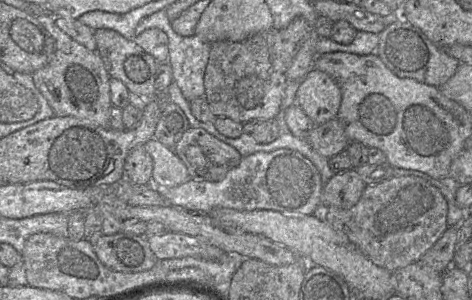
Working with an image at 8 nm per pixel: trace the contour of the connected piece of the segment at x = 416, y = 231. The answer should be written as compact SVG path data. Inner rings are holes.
M394 176L378 184L367 185L353 207L328 208L323 212L325 221L334 230L344 233L368 259L390 272L420 261L448 228L448 203L445 197L435 186L416 176Z

